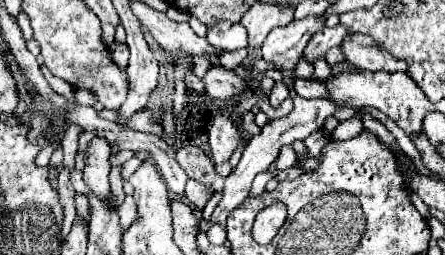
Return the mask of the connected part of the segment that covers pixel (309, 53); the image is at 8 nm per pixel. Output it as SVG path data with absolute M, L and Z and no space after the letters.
M341 24L337 28L321 28L305 46L303 50L303 58L313 64L315 60L323 58L325 52L331 48L331 46L339 46L343 42L343 38L349 34L347 28L343 28Z

